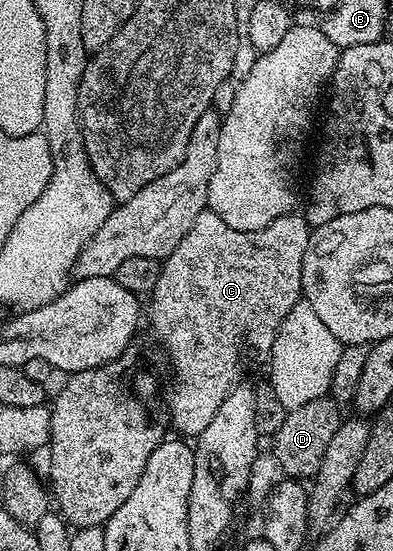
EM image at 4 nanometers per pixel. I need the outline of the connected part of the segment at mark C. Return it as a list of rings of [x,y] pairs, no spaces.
[[[207,208],[202,211],[200,216],[196,216],[196,224],[192,224],[192,228],[188,228],[188,236],[184,236],[184,240],[180,240],[180,244],[176,244],[174,251],[162,262],[160,280],[156,280],[156,288],[148,298],[150,326],[154,329],[155,336],[166,345],[166,350],[170,353],[170,366],[174,369],[174,383],[171,386],[169,383],[168,386],[168,418],[173,429],[175,426],[182,433],[179,435],[197,436],[200,432],[204,432],[204,428],[208,428],[212,416],[216,416],[216,408],[220,408],[220,404],[224,404],[231,388],[243,381],[242,373],[246,370],[246,362],[255,358],[262,364],[269,363],[272,344],[276,340],[280,324],[284,324],[288,312],[292,312],[292,308],[302,298],[302,265],[311,229],[312,227],[305,217],[301,213],[295,212],[280,216],[280,220],[272,220],[272,224],[268,224],[256,232],[240,232],[236,228],[228,228],[228,224],[224,224],[224,220],[220,220],[220,216],[216,216]]]

